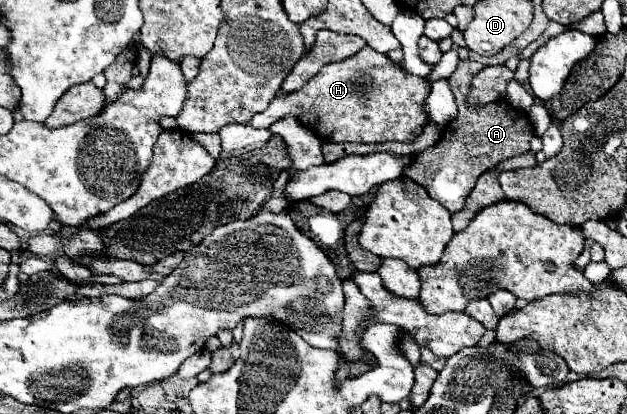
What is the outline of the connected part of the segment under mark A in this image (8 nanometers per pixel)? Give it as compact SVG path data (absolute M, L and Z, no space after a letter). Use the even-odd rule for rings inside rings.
M460 61L456 71L450 75L450 87L454 89L458 115L444 127L444 133L438 143L416 155L410 167L402 171L402 177L410 177L414 183L422 185L432 199L442 203L448 211L456 213L464 207L468 195L472 193L478 177L508 157L526 153L530 149L530 139L534 127L528 119L528 113L514 109L506 99L492 101L486 105L468 105L468 95L472 87L472 77L484 69L482 63Z

